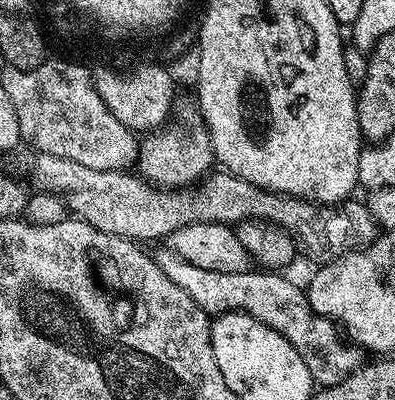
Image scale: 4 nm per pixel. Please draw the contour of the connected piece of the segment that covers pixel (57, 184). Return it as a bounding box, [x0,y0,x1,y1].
[28,151,378,264]

